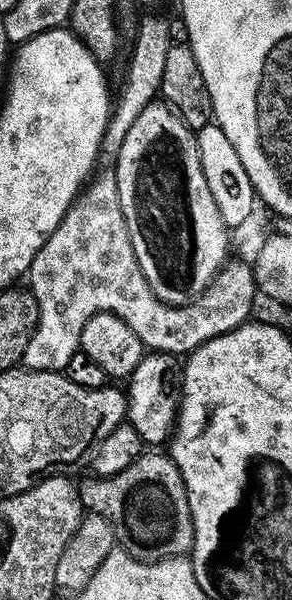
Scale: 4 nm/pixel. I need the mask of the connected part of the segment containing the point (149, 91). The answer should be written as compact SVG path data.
M163 17L145 18L141 22L141 31L133 38L133 51L129 54L129 67L125 70L125 84L121 88L121 96L116 97L109 116L105 135L101 137L102 159L116 159L123 140L127 140L127 132L131 132L131 124L135 124L139 112L150 106L161 93L163 67L167 60L167 48L170 44L169 24Z

